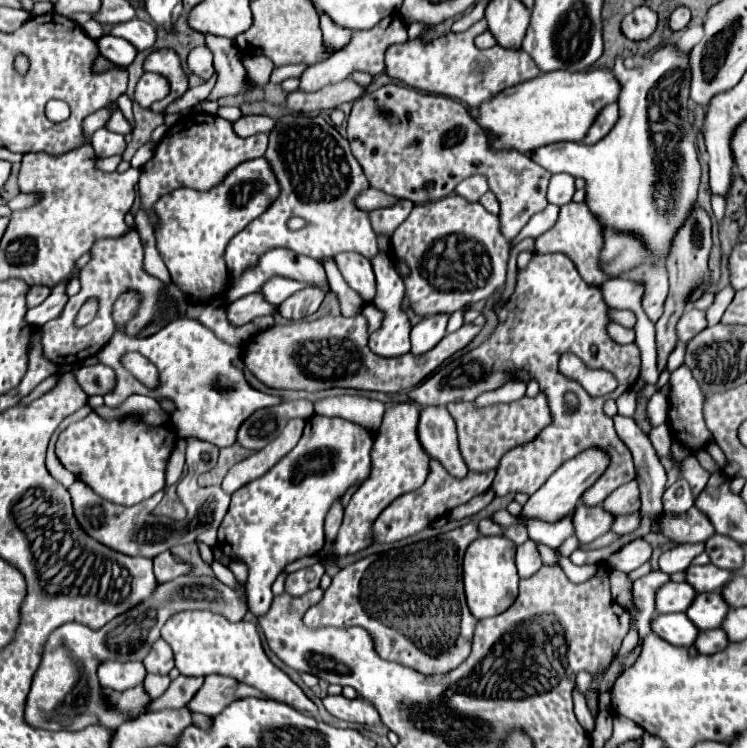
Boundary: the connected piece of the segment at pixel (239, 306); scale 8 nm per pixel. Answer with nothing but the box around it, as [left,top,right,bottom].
[227,292,277,324]

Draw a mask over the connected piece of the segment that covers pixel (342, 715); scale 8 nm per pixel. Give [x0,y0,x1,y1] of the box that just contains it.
[323,696,379,724]

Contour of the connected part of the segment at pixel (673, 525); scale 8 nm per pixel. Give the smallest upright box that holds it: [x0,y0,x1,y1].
[661,506,715,544]

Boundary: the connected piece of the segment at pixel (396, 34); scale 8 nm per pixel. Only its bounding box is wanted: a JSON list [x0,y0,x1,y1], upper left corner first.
[299,12,407,92]

